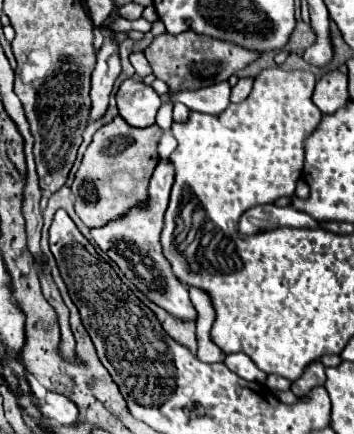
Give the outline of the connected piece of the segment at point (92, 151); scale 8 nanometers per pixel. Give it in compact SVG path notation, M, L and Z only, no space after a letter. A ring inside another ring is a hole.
M117 115L110 123L103 125L95 135L91 145L85 151L85 157L81 161L81 167L73 181L73 195L75 195L75 213L81 217L81 221L87 227L101 227L111 219L117 219L121 213L131 209L133 205L141 205L147 199L147 183L151 179L151 173L155 165L159 163L157 145L163 131L156 123L150 127L139 129L132 127ZM117 171L131 171L135 181L135 191L131 197L119 195L113 191L111 177Z

